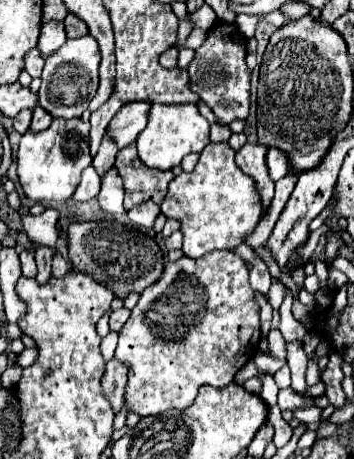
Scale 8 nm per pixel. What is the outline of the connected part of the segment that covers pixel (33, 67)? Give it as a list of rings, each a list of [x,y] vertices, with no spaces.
[[[37,49],[29,51],[29,57],[27,57],[27,65],[25,65],[25,71],[35,79],[35,77],[41,77],[41,71],[43,71],[43,59],[39,55]]]

